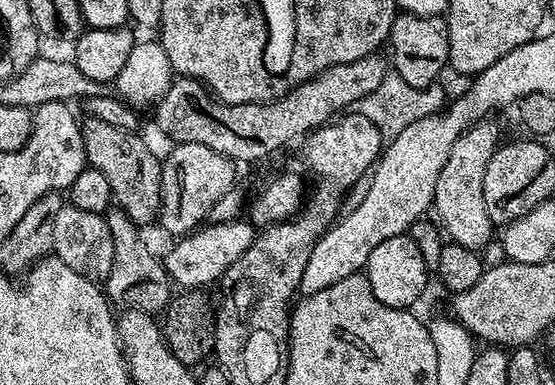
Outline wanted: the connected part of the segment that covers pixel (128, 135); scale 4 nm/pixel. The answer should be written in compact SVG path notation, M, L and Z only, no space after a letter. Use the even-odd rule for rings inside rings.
M87 117L82 120L83 141L87 154L87 166L97 169L97 173L109 181L109 189L114 206L126 213L137 225L154 224L159 218L161 205L160 156L151 152L151 147L135 131L117 129L105 121Z

